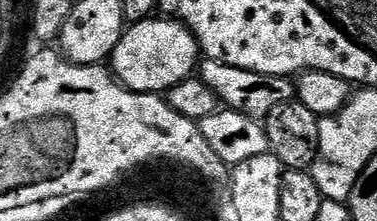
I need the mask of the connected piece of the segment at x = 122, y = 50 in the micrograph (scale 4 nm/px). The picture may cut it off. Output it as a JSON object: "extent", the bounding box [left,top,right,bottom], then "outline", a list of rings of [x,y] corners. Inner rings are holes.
{"extent":[111,18,199,94],"outline":[[[150,18],[130,23],[111,57],[111,71],[118,84],[132,92],[165,94],[175,82],[194,75],[199,64],[197,40],[179,20]]]}

